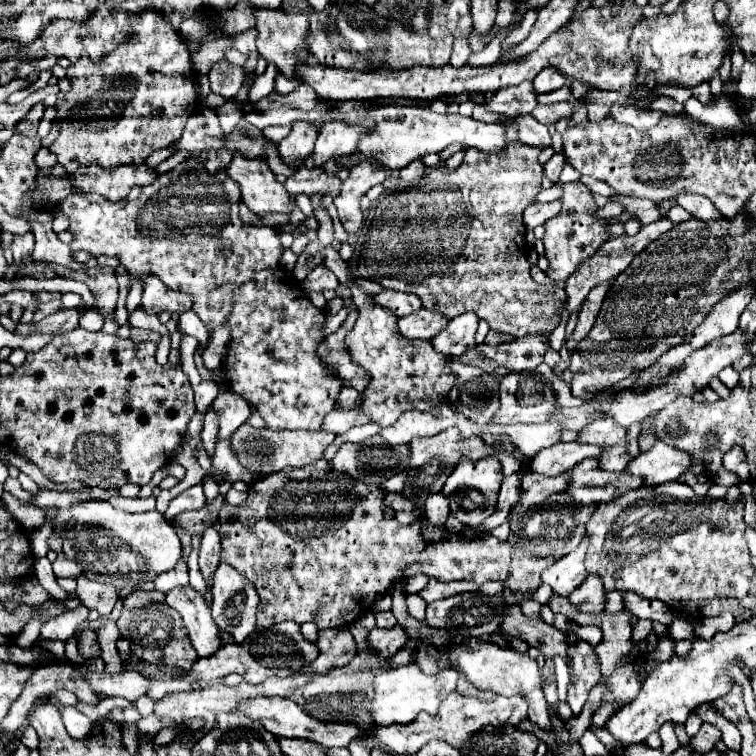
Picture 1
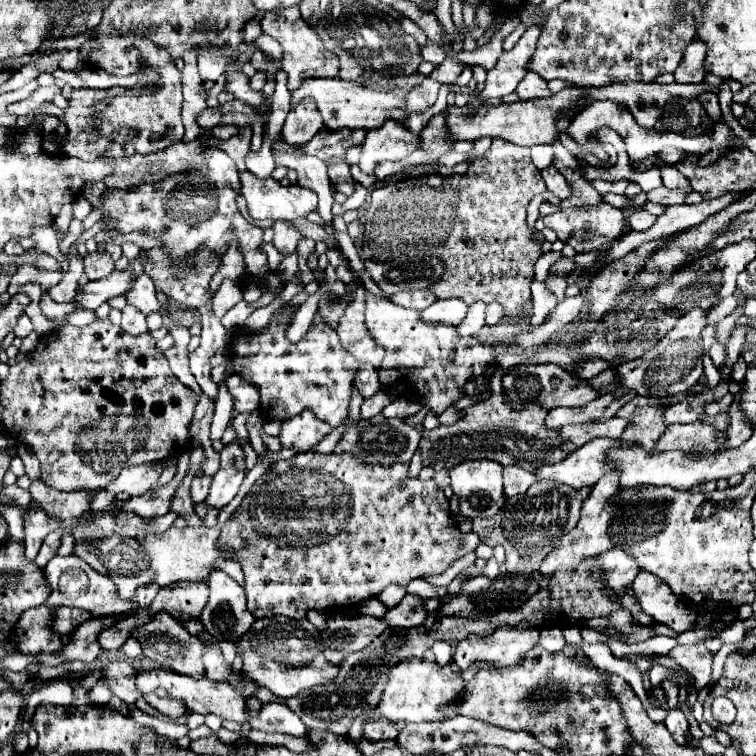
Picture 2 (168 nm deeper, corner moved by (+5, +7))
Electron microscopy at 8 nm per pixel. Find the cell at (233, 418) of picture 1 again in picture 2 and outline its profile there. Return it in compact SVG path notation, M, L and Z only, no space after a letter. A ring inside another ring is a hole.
M231 375L225 379L229 393L233 395L233 407L235 407L235 415L243 413L243 411L255 411L259 407L259 395L257 395L257 387L253 387L253 383L245 383L245 379L241 379L241 375Z

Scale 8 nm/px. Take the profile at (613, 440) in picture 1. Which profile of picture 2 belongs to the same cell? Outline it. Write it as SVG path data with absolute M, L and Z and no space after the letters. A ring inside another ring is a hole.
M635 397L617 415L629 419L629 427L621 435L623 441L635 441L639 447L653 449L655 441L665 433L665 397Z

